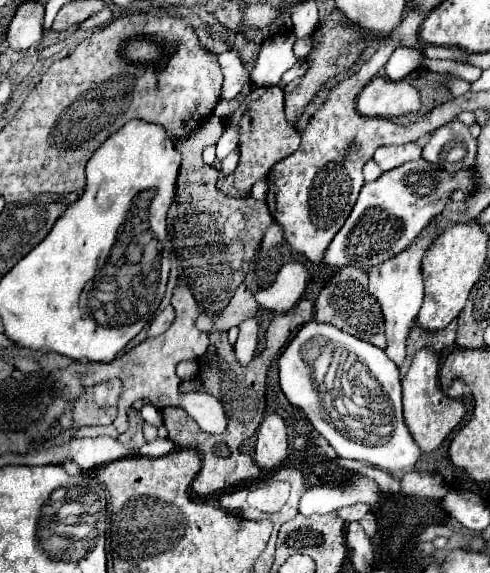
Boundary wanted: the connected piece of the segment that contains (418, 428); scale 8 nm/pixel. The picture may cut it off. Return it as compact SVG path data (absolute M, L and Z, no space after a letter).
M422 348L414 356L408 374L402 378L402 402L404 402L404 422L418 448L426 454L436 450L446 440L446 436L460 424L466 412L462 400L448 398L442 392L438 384L438 356L428 348Z

